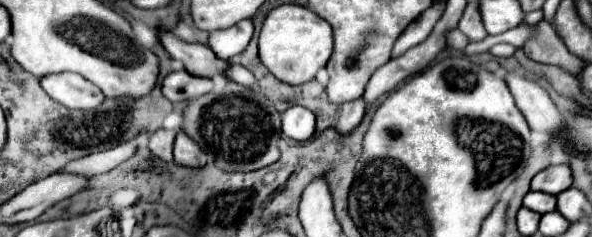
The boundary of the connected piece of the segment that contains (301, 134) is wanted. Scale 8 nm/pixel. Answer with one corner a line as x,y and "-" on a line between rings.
289,107
283,113
283,133
297,141
307,141
315,133
315,115
305,107

